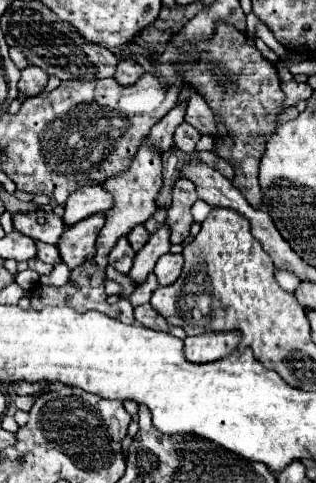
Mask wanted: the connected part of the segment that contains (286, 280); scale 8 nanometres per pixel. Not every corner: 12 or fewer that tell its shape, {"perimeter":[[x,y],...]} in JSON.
{"perimeter":[[274,269],[280,287],[294,293],[298,277],[284,269]]}

